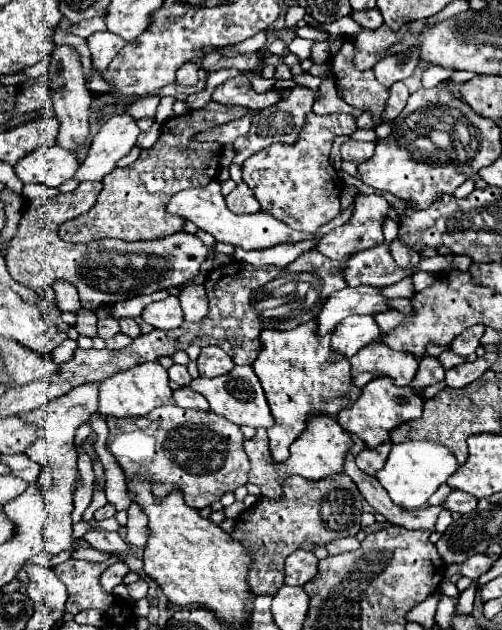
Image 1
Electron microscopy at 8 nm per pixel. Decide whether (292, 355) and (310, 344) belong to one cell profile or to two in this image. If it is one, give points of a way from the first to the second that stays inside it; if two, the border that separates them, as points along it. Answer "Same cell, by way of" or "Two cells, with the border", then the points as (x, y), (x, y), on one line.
Same cell, by way of (304, 357)

